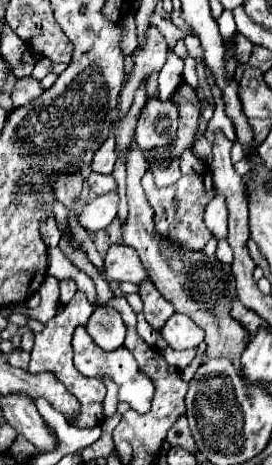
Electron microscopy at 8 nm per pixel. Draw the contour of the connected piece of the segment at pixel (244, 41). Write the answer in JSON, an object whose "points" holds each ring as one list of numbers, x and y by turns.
{"points":[[237,33,235,37,235,47,237,58,241,60,242,64,247,64,251,55,253,44,244,35]]}

